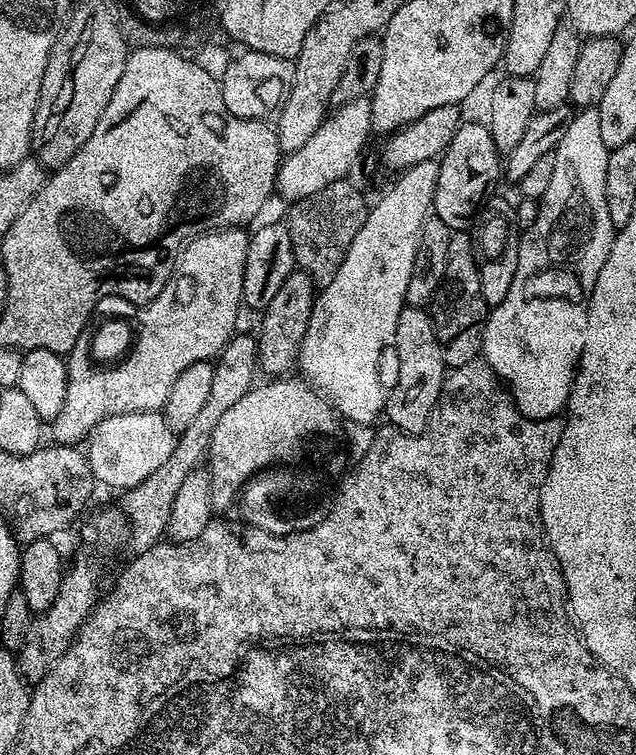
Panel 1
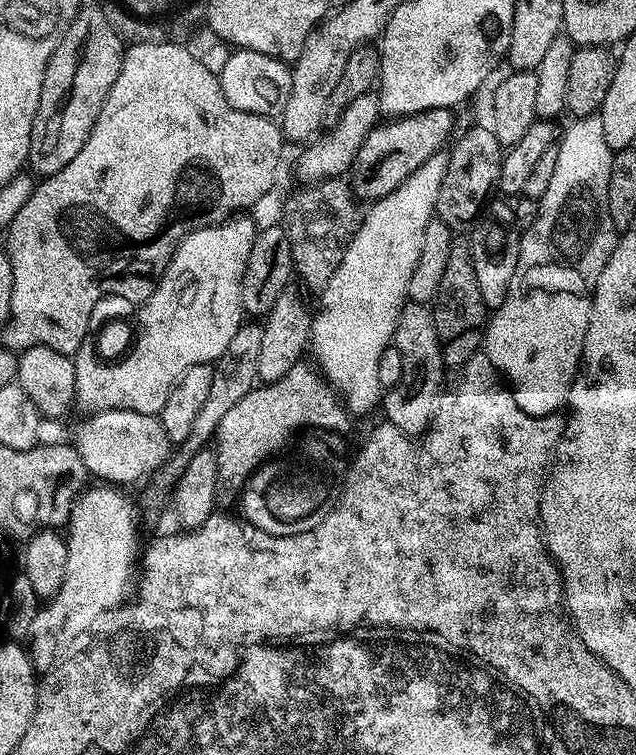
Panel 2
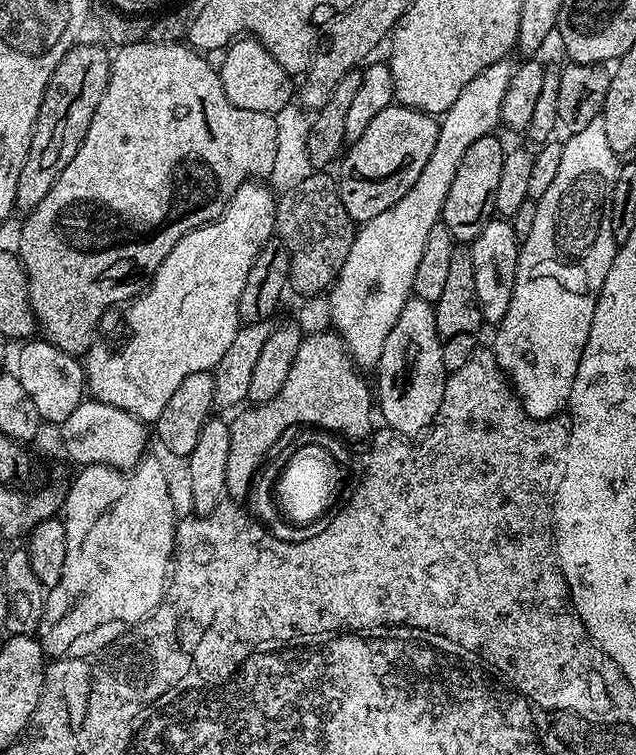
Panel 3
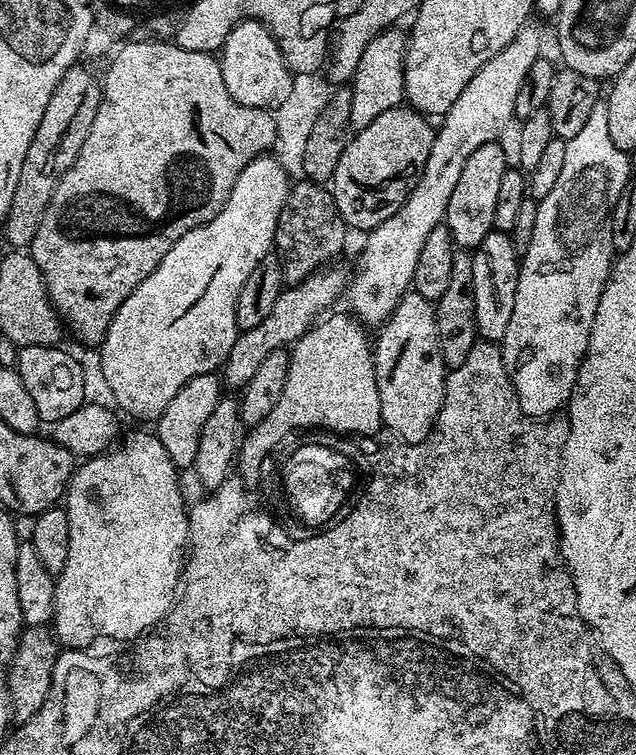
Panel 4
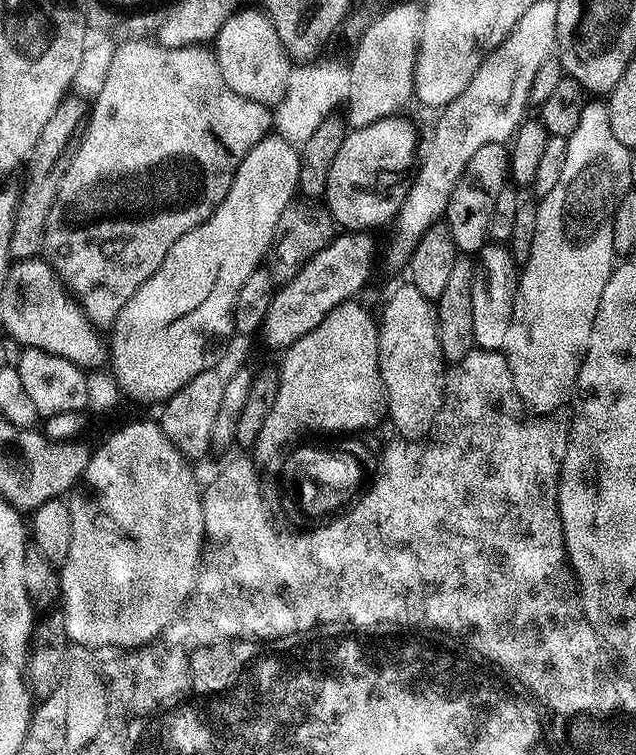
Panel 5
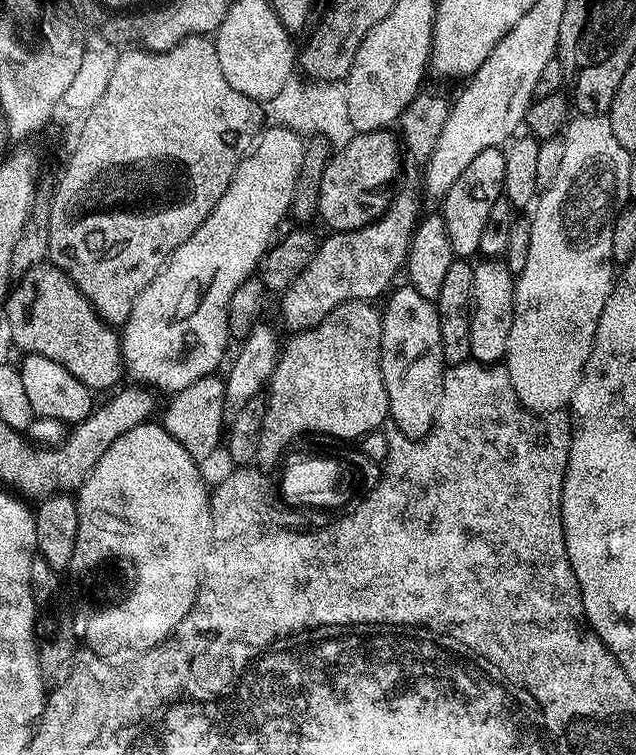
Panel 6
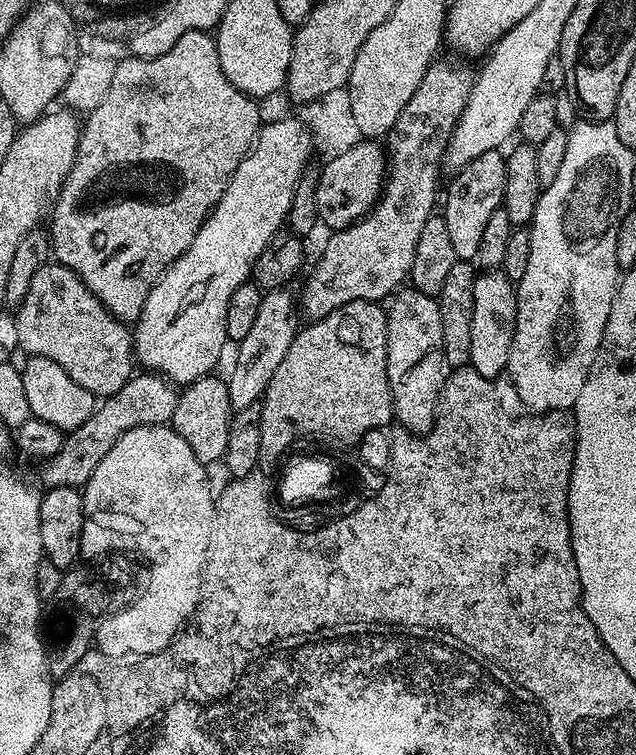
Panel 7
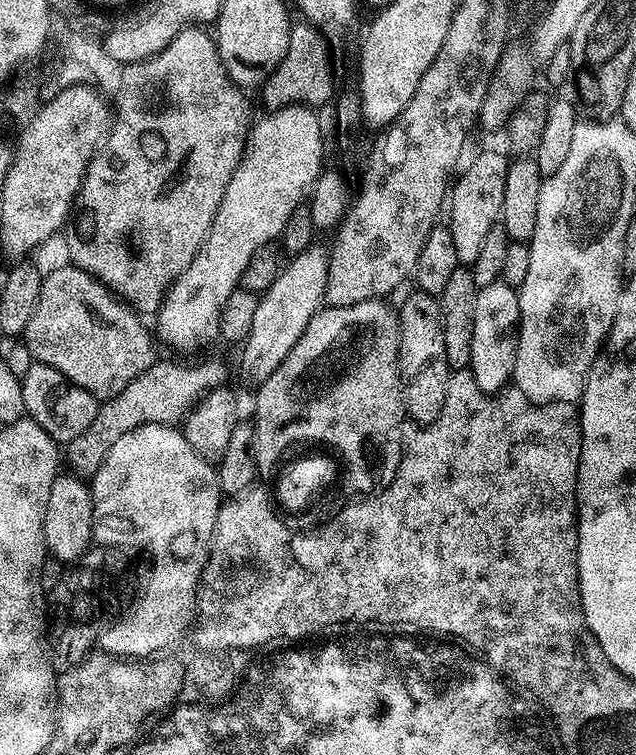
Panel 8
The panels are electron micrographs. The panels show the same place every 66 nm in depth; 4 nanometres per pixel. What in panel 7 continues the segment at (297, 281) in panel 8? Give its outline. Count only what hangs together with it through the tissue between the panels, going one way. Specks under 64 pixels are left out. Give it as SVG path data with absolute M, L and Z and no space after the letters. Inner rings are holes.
M268 290L264 292L262 306L258 306L258 318L254 318L254 327L246 338L238 341L240 353L236 356L236 365L232 373L226 376L230 406L233 413L246 410L246 406L260 404L264 391L270 386L270 378L274 378L274 370L282 358L286 358L286 350L290 350L290 342L294 342L298 331L298 304L288 290Z

